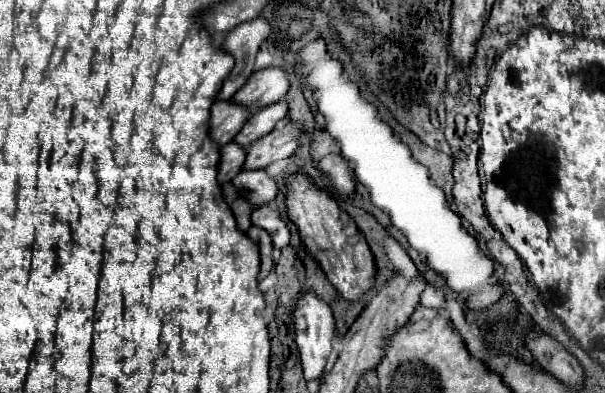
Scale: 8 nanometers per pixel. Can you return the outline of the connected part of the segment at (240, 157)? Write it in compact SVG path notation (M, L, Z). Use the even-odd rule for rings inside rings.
M229 143L221 151L221 163L219 163L219 183L231 181L237 173L243 171L245 163L245 149L237 143Z

